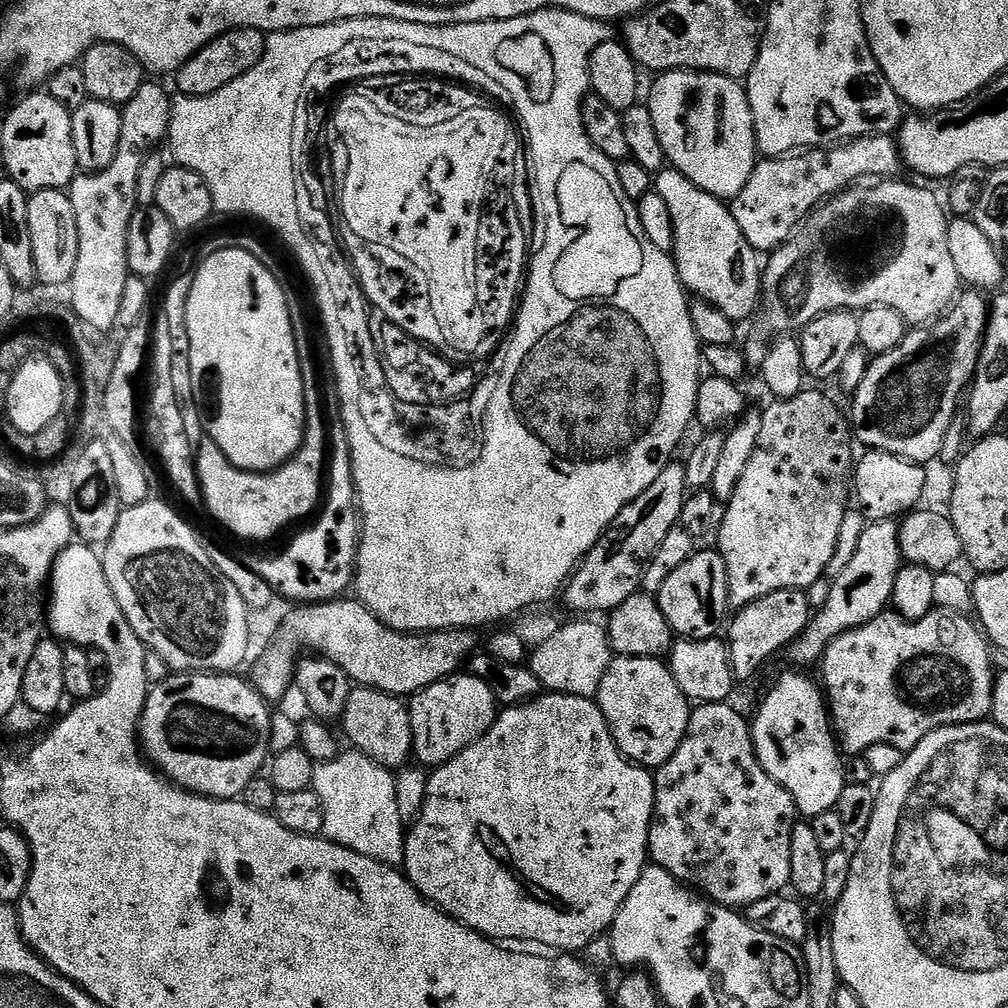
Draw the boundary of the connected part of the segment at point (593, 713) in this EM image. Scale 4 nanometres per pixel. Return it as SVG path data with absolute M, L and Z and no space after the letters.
M548 692L526 704L505 707L486 735L478 738L452 760L439 765L429 775L420 816L412 821L406 832L402 871L426 900L462 921L467 928L481 932L489 940L529 940L532 944L545 944L548 950L576 954L579 948L580 951L587 949L594 938L605 935L611 929L618 910L626 902L630 890L634 890L642 870L649 863L648 831L655 801L656 782L653 773L633 764L620 753L620 747L614 742L610 726L595 699Z

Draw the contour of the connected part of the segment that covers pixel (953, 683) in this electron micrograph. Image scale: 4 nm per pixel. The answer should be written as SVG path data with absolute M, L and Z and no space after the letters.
M885 610L879 616L842 634L838 638L834 638L830 642L827 650L824 651L822 661L825 684L823 684L823 687L826 689L827 699L831 701L830 719L835 731L838 733L839 743L845 753L863 754L870 746L885 744L886 746L898 746L898 750L902 750L907 754L912 751L914 746L918 746L918 742L922 742L922 738L926 738L934 730L948 728L952 724L979 724L991 717L992 682L994 679L992 666L994 670L994 660L992 664L992 656L988 653L990 644L983 631L971 619L968 621L967 618L967 615L955 611L933 610L921 620L903 620L894 610Z

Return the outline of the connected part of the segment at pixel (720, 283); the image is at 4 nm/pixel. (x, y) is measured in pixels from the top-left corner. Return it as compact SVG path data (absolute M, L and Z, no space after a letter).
M671 166L655 173L654 191L666 201L674 222L674 246L670 255L684 291L710 302L710 306L733 322L741 322L751 312L753 315L762 299L762 260L750 242L746 242L742 230L738 230L731 207L706 194L706 190L696 188L686 174Z

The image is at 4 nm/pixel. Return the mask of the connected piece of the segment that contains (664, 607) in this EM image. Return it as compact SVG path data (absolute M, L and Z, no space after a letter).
M697 550L693 556L686 558L686 562L682 562L682 566L678 566L678 570L674 570L666 582L662 582L658 599L662 614L666 614L666 622L670 622L677 637L685 640L719 637L730 612L726 562L719 550Z

